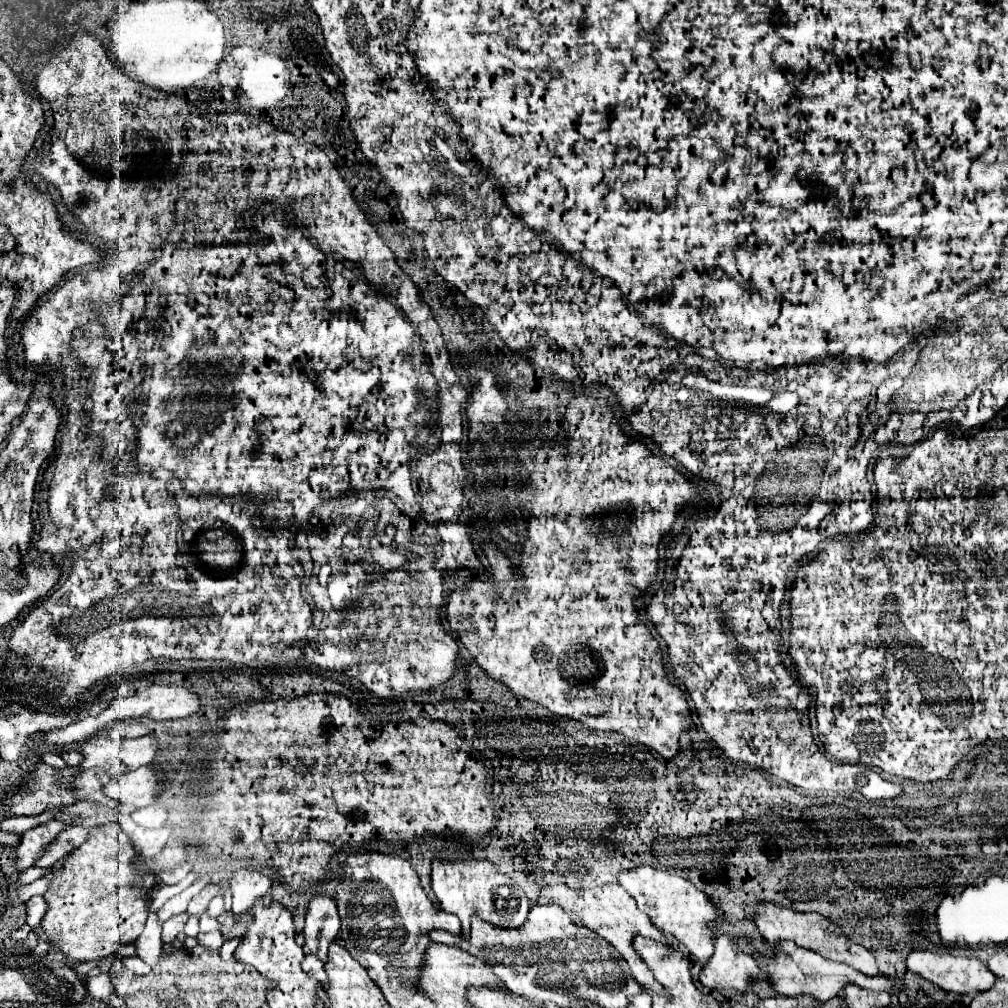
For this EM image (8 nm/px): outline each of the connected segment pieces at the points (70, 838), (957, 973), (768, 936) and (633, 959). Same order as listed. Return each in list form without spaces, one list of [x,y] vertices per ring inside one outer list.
[[[66,827],[58,833],[58,837],[44,849],[44,855],[40,859],[34,861],[34,867],[52,867],[56,861],[60,861],[64,855],[72,853],[74,849],[78,849],[88,835],[90,829],[86,827]]]
[[[912,951],[906,961],[912,973],[932,981],[944,991],[958,995],[988,991],[994,985],[994,973],[980,961],[972,957],[938,955],[930,951]]]
[[[758,901],[756,903],[756,911],[754,911],[754,923],[758,927],[758,931],[762,933],[762,937],[766,941],[782,941],[782,939],[790,939],[800,947],[812,949],[814,953],[820,953],[832,961],[840,961],[846,963],[858,971],[862,971],[864,975],[878,975],[878,965],[874,959],[874,953],[868,951],[866,947],[850,941],[840,929],[838,925],[830,923],[824,915],[820,913],[798,913],[794,909],[782,907],[782,905],[774,905],[774,903],[766,903],[766,901]]]
[[[616,883],[594,887],[594,889],[570,889],[568,885],[548,885],[540,891],[538,903],[540,905],[542,903],[554,903],[554,905],[562,907],[574,923],[582,923],[584,927],[592,929],[602,939],[606,939],[610,945],[614,945],[616,951],[622,955],[622,959],[628,963],[630,973],[634,975],[634,979],[638,983],[648,985],[650,989],[660,989],[660,985],[656,985],[652,973],[648,973],[648,967],[644,965],[644,961],[640,961],[640,957],[636,957],[636,951],[632,949],[632,937],[642,935],[648,939],[664,941],[664,933],[660,933],[656,929],[656,925],[652,925],[650,917],[646,917],[644,913],[638,911],[636,901],[628,895],[628,891],[624,887],[620,887]]]

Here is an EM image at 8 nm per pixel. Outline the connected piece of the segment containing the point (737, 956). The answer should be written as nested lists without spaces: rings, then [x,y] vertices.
[[[720,935],[714,939],[714,953],[700,971],[702,985],[710,989],[734,989],[744,993],[750,977],[758,973],[756,961],[746,955],[730,937]]]

